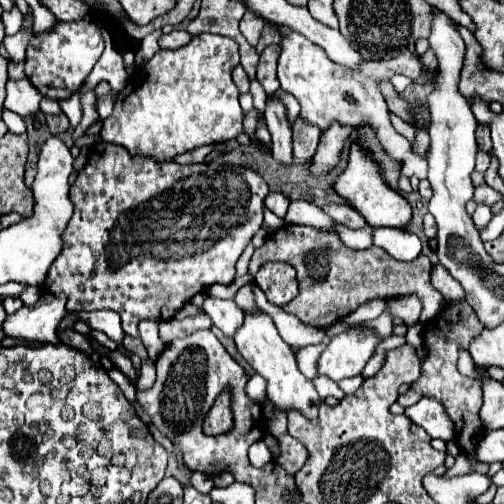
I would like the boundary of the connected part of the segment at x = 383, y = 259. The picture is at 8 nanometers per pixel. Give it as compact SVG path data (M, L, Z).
M287 224L279 228L273 236L269 236L261 248L255 250L249 264L249 274L255 276L265 262L293 264L299 280L299 296L285 306L285 312L295 314L301 322L323 330L373 298L385 300L405 294L417 294L423 302L423 326L429 326L445 306L443 296L431 284L433 266L425 254L411 262L399 262L377 246L369 250L351 250L339 240L337 232L333 230L327 232L313 226Z

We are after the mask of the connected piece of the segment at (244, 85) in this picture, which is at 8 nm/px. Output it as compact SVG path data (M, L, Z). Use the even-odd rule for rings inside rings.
M237 66L237 68L233 70L233 82L235 82L235 86L239 88L241 94L249 92L249 78L247 78L247 74L245 74L245 70L243 70L241 66Z

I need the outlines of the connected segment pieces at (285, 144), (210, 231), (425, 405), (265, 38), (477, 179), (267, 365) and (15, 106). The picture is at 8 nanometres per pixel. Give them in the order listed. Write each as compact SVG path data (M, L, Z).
M269 96L267 108L265 108L265 120L267 120L267 130L271 132L273 140L273 158L279 160L281 164L289 166L293 164L293 150L291 150L291 124L287 118L287 108L279 98Z
M99 142L99 144L91 146L87 164L79 172L77 180L71 186L71 202L75 204L75 212L73 212L73 216L71 216L71 220L69 220L65 232L63 232L65 246L63 246L57 262L53 262L51 272L49 272L43 288L53 290L55 294L65 292L69 296L69 302L67 302L69 312L91 312L91 310L115 310L115 312L119 312L125 334L135 338L137 336L137 324L143 318L169 320L185 304L185 300L189 302L197 292L207 290L215 282L219 282L219 284L231 284L233 282L237 258L241 256L241 252L245 250L245 246L253 238L253 234L263 226L263 208L265 208L263 200L265 200L267 194L269 194L267 182L255 170L249 170L245 166L215 164L215 162L181 166L173 160L157 162L151 156L131 156L121 146L115 146L115 144L109 144L109 142Z
M421 398L417 404L405 408L405 414L415 422L423 424L423 430L431 438L441 438L441 440L453 440L455 438L455 426L447 410L435 402L433 398Z
M267 22L267 26L263 28L263 34L261 34L261 40L259 40L259 44L257 44L255 48L257 48L257 52L261 52L265 46L269 46L269 44L277 44L277 42L281 42L279 30L275 28L275 24Z
M473 172L473 184L475 184L475 196L473 196L473 200L481 202L481 204L495 204L499 200L497 192L491 186L487 186L483 174Z
M261 310L245 312L245 320L233 338L235 338L237 350L243 354L243 358L253 366L253 370L257 374L261 374L267 380L267 398L279 410L301 410L303 414L307 414L307 418L311 418L311 420L317 418L321 398L319 398L317 390L313 388L311 380L307 380L299 372L293 348L287 342L283 342L283 338L279 336L279 332L275 328L275 322L265 312L261 312Z
M7 80L7 98L5 108L29 116L33 112L39 112L39 100L41 94L35 90L35 86L25 84L27 80Z

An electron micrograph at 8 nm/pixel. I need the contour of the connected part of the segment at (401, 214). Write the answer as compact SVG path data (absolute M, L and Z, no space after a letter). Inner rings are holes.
M359 144L351 146L349 164L347 170L337 178L335 192L345 198L363 218L367 218L369 226L391 226L391 228L403 228L411 220L411 206L409 202L395 190L391 190L385 180L379 174L379 166L373 158L365 154L365 150Z

